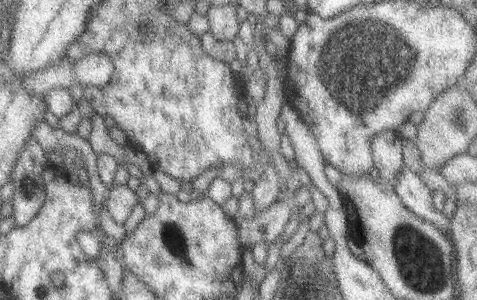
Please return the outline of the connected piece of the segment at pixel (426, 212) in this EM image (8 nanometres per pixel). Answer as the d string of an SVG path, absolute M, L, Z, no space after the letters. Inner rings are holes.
M402 165L398 176L396 176L396 180L394 180L393 190L400 198L402 205L412 215L433 225L446 236L449 235L450 220L446 219L441 211L433 208L430 200L432 191L429 191L422 181L420 181L416 172L412 172L408 167Z

